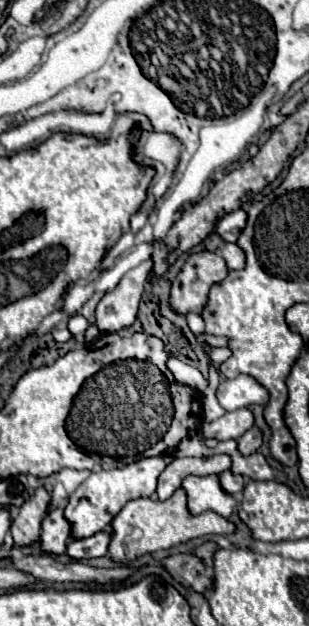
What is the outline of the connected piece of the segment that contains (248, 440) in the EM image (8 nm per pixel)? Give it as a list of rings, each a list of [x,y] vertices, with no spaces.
[[[250,428],[240,440],[238,440],[238,450],[248,456],[252,452],[256,452],[262,446],[262,432],[258,428]]]

